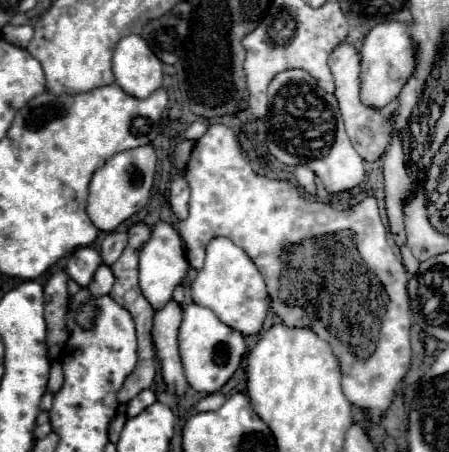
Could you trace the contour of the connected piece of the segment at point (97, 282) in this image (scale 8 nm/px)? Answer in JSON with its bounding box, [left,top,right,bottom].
[89,264,115,296]

